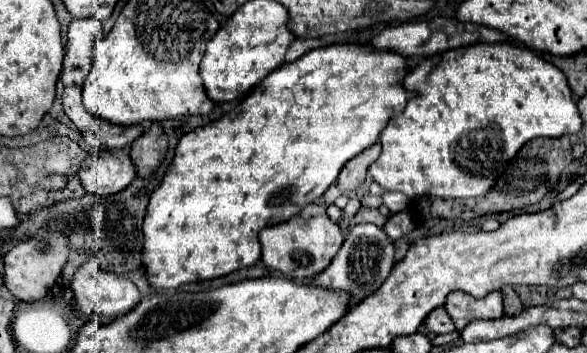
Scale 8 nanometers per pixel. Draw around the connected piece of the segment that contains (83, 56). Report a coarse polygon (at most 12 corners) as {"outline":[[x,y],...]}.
{"outline":[[72,19],[62,83],[82,87],[90,69],[98,19]]}

